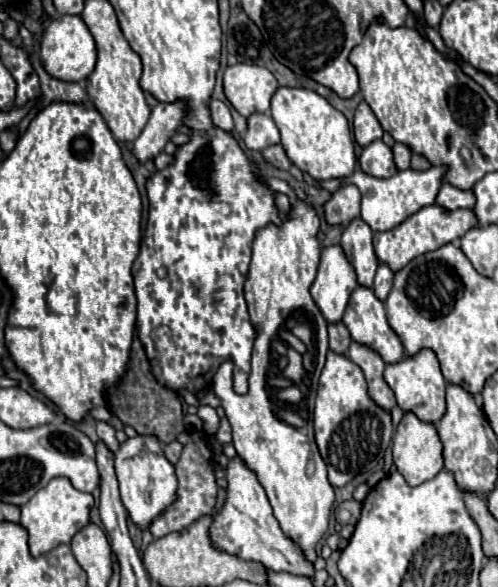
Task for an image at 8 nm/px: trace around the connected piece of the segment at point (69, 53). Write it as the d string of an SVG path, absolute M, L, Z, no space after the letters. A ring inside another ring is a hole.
M61 16L61 18L53 20L43 30L41 44L39 44L39 56L41 56L45 72L51 78L57 78L57 80L63 80L63 82L81 82L81 80L85 80L93 72L95 60L97 60L93 36L87 30L81 16Z

